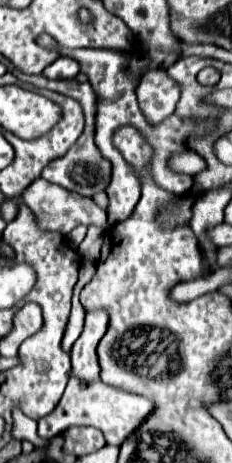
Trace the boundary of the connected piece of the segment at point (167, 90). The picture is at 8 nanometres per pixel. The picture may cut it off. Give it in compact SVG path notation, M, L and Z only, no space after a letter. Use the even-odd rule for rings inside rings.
M154 69L142 77L136 95L142 113L156 125L174 113L176 101L180 101L180 85L164 69Z

